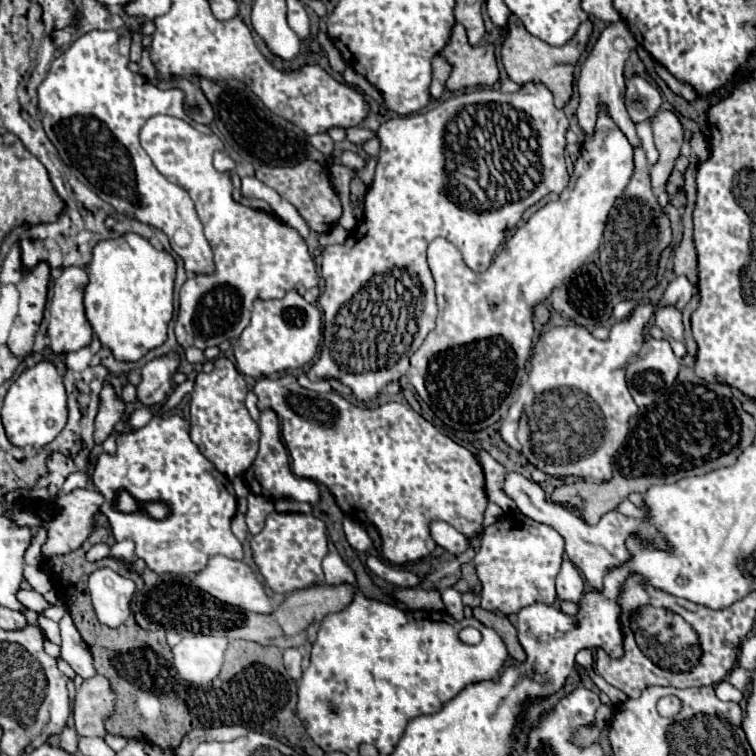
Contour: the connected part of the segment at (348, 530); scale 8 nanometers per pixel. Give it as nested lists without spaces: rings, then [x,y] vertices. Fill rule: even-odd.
[[[344,516],[342,524],[344,524],[346,540],[348,540],[348,544],[350,544],[354,550],[358,550],[358,552],[368,552],[368,550],[372,548],[372,538],[368,536],[368,532],[366,532],[358,522],[354,522],[352,518]]]

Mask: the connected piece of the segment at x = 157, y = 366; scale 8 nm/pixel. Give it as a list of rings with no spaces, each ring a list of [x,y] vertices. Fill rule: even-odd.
[[[168,352],[150,360],[142,368],[142,382],[138,386],[138,400],[144,404],[162,404],[172,390],[172,372],[180,366],[178,352]]]

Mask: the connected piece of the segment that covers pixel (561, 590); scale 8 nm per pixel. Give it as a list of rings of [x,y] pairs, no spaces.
[[[570,560],[562,562],[562,568],[556,576],[556,594],[558,594],[558,600],[568,600],[576,604],[584,594],[584,580]]]

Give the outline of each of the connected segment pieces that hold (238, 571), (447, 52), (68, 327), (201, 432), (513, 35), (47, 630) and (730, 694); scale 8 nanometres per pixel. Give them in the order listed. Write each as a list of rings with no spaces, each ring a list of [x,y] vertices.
[[[214,556],[214,558],[210,558],[206,570],[202,570],[196,576],[194,586],[198,586],[200,590],[212,594],[214,598],[218,598],[218,600],[222,600],[226,604],[232,604],[232,606],[238,606],[238,608],[244,608],[244,610],[250,610],[250,612],[270,614],[276,608],[276,604],[272,602],[272,598],[266,594],[264,586],[258,582],[254,570],[248,564],[244,564],[240,560],[226,558],[226,556]]]
[[[462,24],[454,26],[452,40],[442,54],[452,64],[452,74],[446,82],[450,92],[464,90],[468,86],[492,86],[500,78],[494,44],[468,44],[466,30]]]
[[[78,266],[64,268],[62,276],[54,282],[54,296],[52,296],[52,302],[50,302],[48,336],[50,336],[50,346],[56,354],[80,350],[80,348],[88,346],[90,340],[92,340],[92,326],[86,320],[84,304],[82,304],[86,284],[88,284],[88,274],[86,274],[84,268],[78,268]]]
[[[224,356],[214,360],[214,370],[210,374],[196,374],[196,382],[190,392],[190,438],[198,450],[230,480],[244,474],[252,466],[258,452],[260,428],[244,406],[246,392],[246,380]]]
[[[512,18],[510,24],[510,34],[504,40],[502,46],[502,64],[508,72],[508,76],[516,82],[516,84],[526,84],[526,82],[542,82],[552,94],[554,94],[554,104],[558,108],[564,108],[572,96],[572,84],[574,84],[574,66],[578,64],[580,54],[586,50],[588,38],[592,34],[592,22],[586,20],[576,36],[562,48],[554,48],[550,44],[546,44],[544,40],[532,36],[530,32],[526,32],[526,28],[522,28],[520,20]]]
[[[38,614],[38,626],[44,630],[44,634],[46,634],[46,636],[48,636],[48,638],[50,638],[54,644],[60,645],[60,630],[58,630],[58,624],[56,624],[54,620],[46,618],[44,614]]]
[[[722,680],[718,686],[716,686],[716,696],[724,702],[740,702],[744,696],[740,690],[736,690],[728,680]]]

